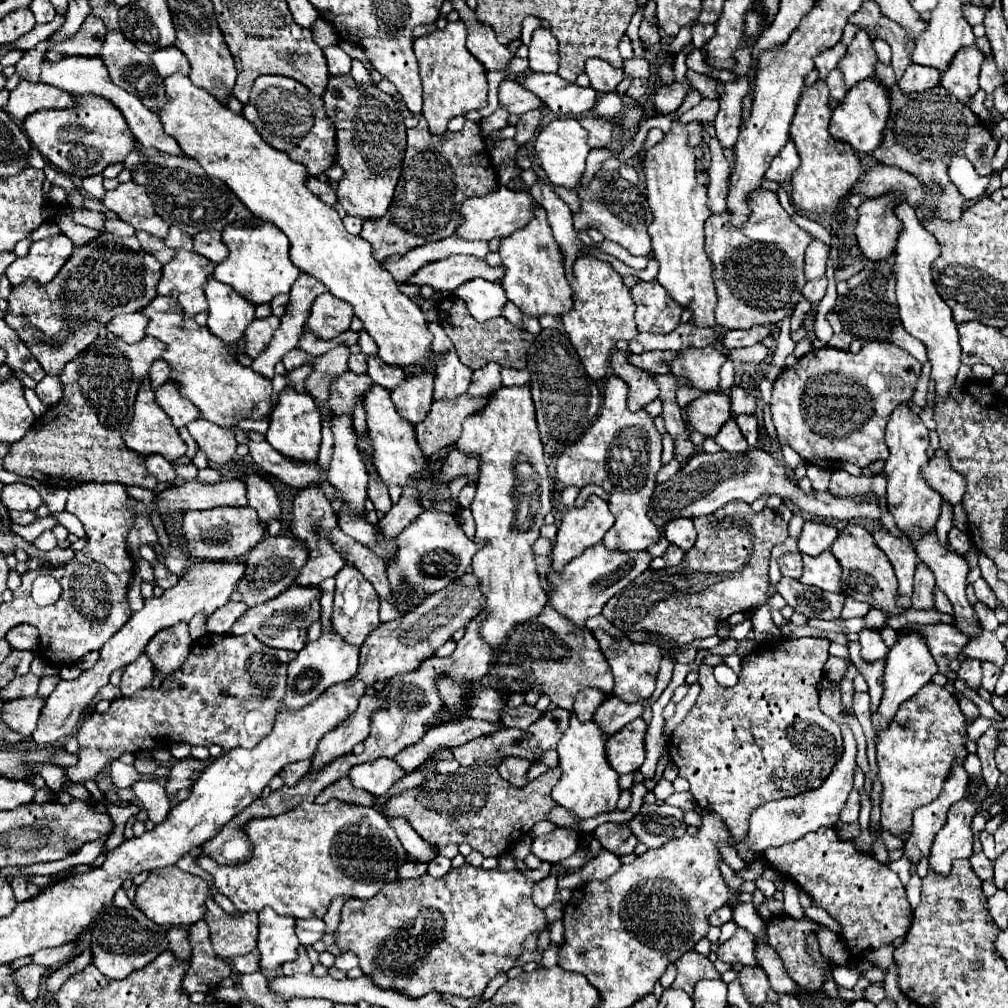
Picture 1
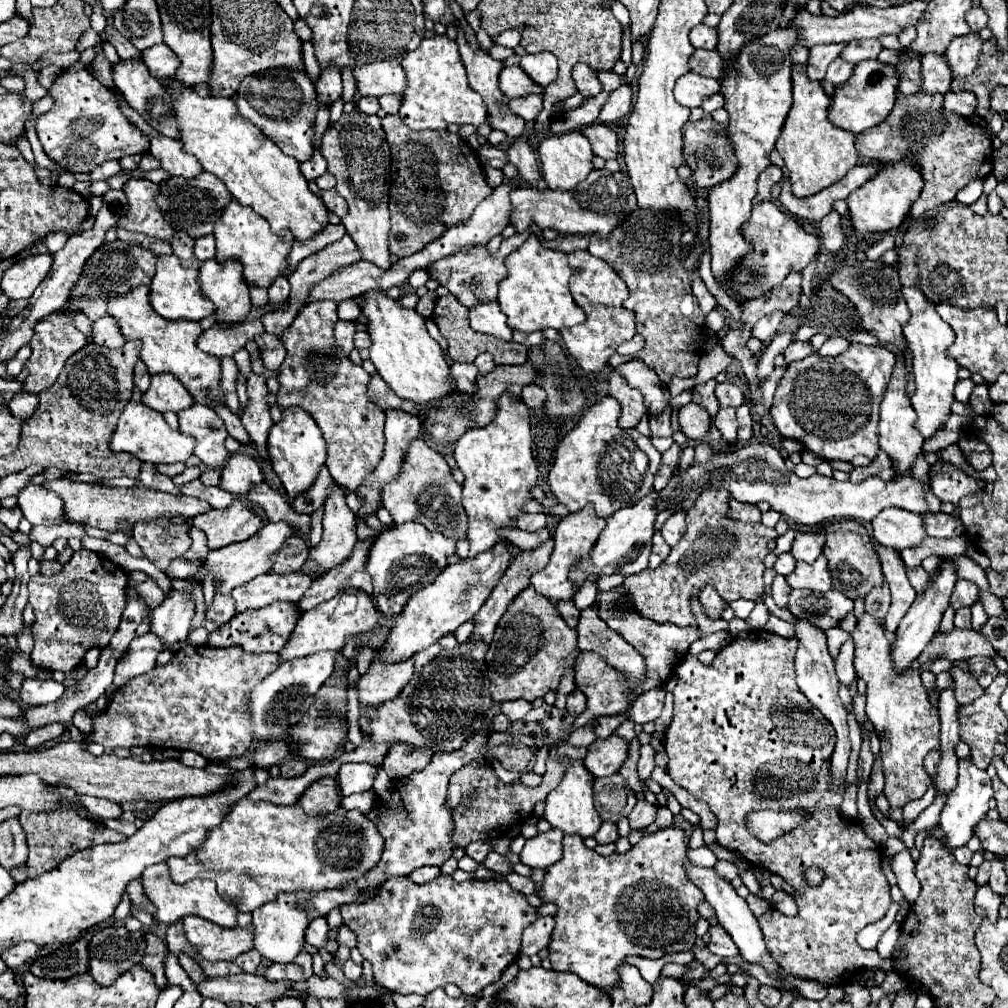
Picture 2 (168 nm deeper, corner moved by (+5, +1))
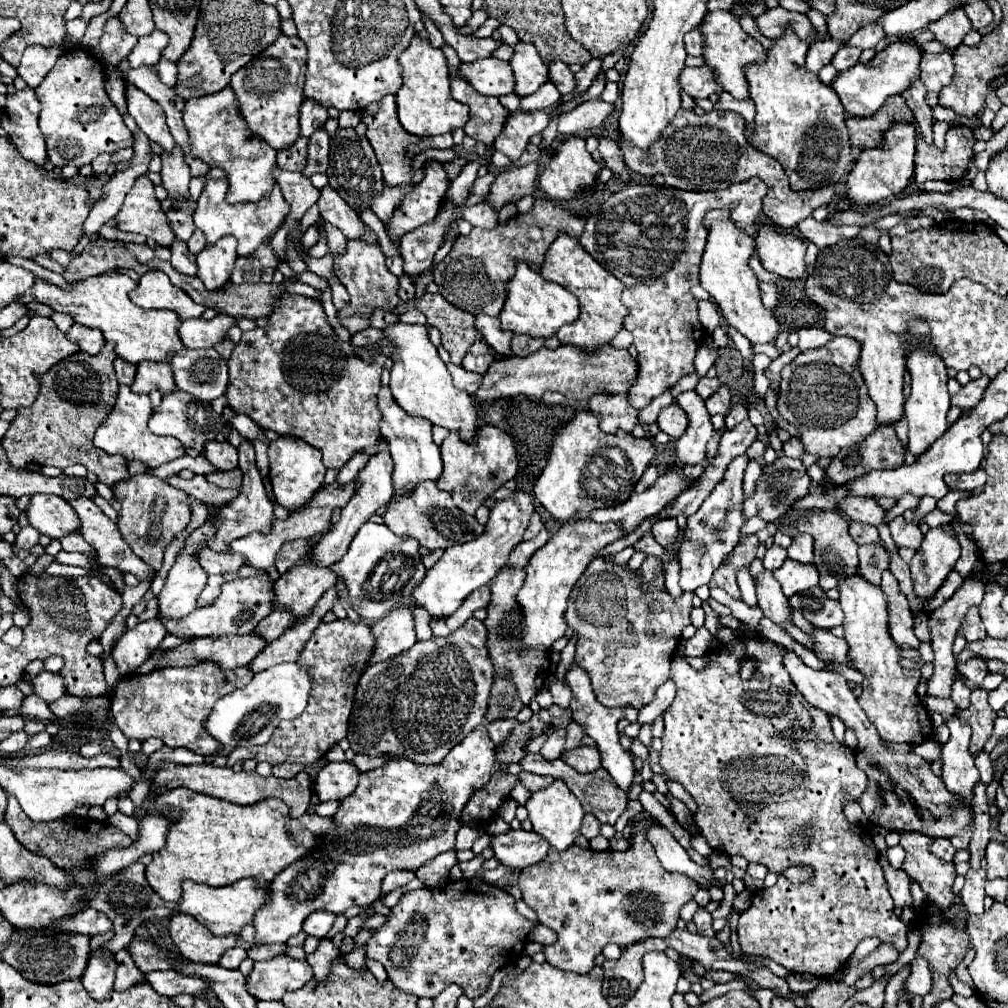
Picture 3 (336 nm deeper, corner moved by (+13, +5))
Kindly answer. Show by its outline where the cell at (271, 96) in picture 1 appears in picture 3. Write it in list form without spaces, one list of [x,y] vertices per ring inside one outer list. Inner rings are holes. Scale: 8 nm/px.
[[[279,34],[267,50],[257,54],[231,78],[231,88],[241,104],[241,114],[247,120],[247,126],[275,150],[283,150],[299,138],[299,106],[303,104],[305,64],[307,50],[303,40]]]

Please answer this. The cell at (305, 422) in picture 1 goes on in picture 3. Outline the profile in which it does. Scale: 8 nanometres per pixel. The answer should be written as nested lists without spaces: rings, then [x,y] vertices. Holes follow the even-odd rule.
[[[281,436],[279,440],[269,444],[269,460],[271,460],[271,486],[277,504],[287,508],[289,512],[295,512],[303,508],[317,490],[321,490],[325,480],[325,466],[321,460],[319,450],[309,446],[307,442],[291,436]]]

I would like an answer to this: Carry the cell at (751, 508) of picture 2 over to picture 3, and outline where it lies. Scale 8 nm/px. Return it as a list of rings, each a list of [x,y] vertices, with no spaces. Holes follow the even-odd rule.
[[[741,454],[739,458],[733,458],[719,486],[715,486],[715,490],[705,498],[701,508],[693,516],[687,518],[687,528],[685,528],[681,550],[679,550],[679,564],[681,564],[679,586],[683,590],[693,592],[695,588],[707,584],[713,572],[721,566],[723,556],[727,556],[739,542],[739,530],[745,524],[745,518],[741,514],[745,468],[747,468],[745,454]]]

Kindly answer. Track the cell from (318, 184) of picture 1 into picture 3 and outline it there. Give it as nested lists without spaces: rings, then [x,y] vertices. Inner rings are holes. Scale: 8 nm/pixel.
[[[325,186],[321,190],[321,198],[317,200],[317,206],[321,210],[323,220],[337,226],[347,240],[359,238],[367,244],[379,244],[375,232],[359,220],[357,212],[331,186]]]

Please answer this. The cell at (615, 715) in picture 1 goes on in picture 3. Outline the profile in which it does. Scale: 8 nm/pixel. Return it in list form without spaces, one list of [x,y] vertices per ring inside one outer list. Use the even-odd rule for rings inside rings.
[[[555,730],[555,734],[551,734],[551,738],[547,738],[547,742],[543,744],[543,750],[539,752],[543,758],[547,758],[547,760],[555,760],[555,758],[559,758],[561,756],[561,752],[565,750],[563,748],[563,744],[565,744],[565,734],[567,734],[567,730]]]

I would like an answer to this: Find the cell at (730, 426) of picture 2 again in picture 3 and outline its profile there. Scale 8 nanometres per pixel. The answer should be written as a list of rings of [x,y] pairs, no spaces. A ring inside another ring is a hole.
[[[721,384],[719,392],[715,392],[711,398],[705,400],[709,414],[727,414],[727,410],[731,408],[731,392],[727,384]]]

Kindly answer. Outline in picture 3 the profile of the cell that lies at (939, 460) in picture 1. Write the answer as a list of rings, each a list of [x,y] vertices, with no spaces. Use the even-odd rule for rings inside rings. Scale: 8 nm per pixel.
[[[979,468],[979,470],[975,470],[975,472],[972,473],[947,474],[945,482],[947,482],[947,486],[949,486],[951,490],[957,488],[962,491],[971,491],[973,488],[983,486],[983,484],[985,484],[985,478],[987,478],[985,470]]]

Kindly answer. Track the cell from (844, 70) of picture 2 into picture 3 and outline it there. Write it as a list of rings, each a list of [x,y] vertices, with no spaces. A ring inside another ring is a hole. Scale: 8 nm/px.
[[[843,46],[843,48],[835,54],[835,58],[833,58],[831,64],[833,64],[839,72],[843,72],[843,70],[847,70],[847,68],[851,68],[851,66],[855,66],[855,64],[859,62],[861,52],[863,52],[863,50],[859,50],[857,46]]]

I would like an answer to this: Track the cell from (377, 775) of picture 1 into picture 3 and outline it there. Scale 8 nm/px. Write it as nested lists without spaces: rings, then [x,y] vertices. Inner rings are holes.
[[[329,762],[319,770],[313,792],[317,794],[319,802],[343,800],[345,796],[355,792],[357,782],[359,770],[355,770],[355,766],[351,766],[349,762]]]

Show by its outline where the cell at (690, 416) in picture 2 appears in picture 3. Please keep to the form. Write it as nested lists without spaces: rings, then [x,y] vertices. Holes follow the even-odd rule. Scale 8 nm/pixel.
[[[671,404],[663,408],[657,416],[657,426],[661,432],[665,432],[671,440],[677,440],[687,430],[687,416],[679,404]]]

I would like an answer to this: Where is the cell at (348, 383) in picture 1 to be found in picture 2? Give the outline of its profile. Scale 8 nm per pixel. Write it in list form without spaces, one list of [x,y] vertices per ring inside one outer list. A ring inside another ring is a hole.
[[[331,300],[311,302],[299,310],[291,328],[283,336],[287,358],[279,368],[281,390],[277,396],[277,404],[281,406],[281,410],[289,408],[289,406],[299,406],[315,418],[317,426],[321,428],[323,438],[327,442],[327,462],[325,464],[327,464],[333,480],[339,482],[341,486],[345,486],[347,490],[357,492],[359,486],[365,482],[367,474],[371,474],[371,470],[375,470],[375,466],[379,466],[379,458],[383,458],[385,414],[383,414],[383,410],[379,410],[379,406],[375,406],[367,398],[369,374],[363,370],[363,366],[355,366],[339,348],[335,348],[333,330],[335,330],[337,320],[339,320],[337,318],[337,302],[331,302]]]

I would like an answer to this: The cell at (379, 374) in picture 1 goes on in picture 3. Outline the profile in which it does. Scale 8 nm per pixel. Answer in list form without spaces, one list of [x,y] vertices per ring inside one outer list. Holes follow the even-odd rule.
[[[383,386],[379,390],[379,408],[381,408],[381,438],[387,442],[387,450],[391,450],[393,458],[393,482],[395,482],[395,494],[393,496],[407,496],[411,490],[425,480],[437,480],[443,472],[439,448],[431,438],[431,422],[419,416],[409,416],[397,402],[391,398],[391,390]]]

